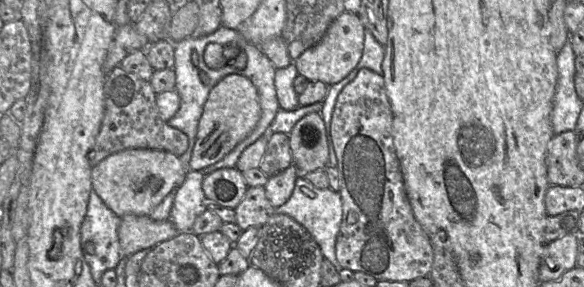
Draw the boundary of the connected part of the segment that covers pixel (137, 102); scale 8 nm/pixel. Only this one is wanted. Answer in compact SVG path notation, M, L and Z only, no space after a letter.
M120 66L107 74L104 84L104 117L95 143L88 154L92 167L114 153L132 148L164 150L177 156L186 152L189 145L187 135L160 117L156 96L149 81L125 71Z

